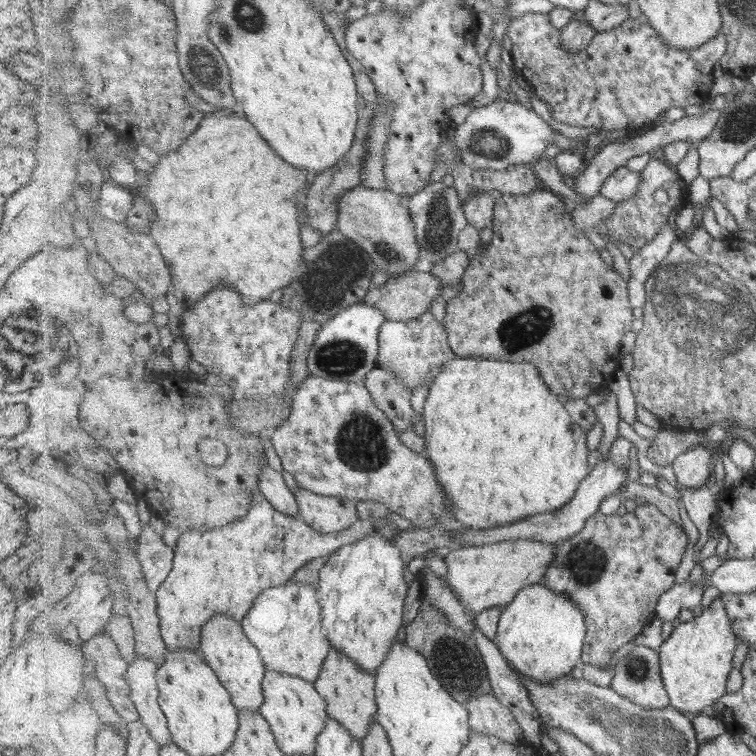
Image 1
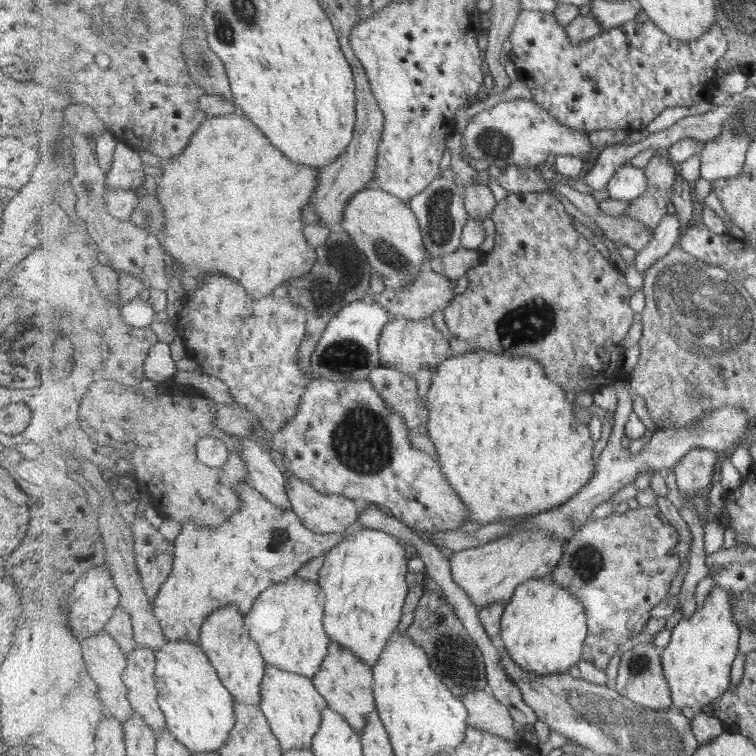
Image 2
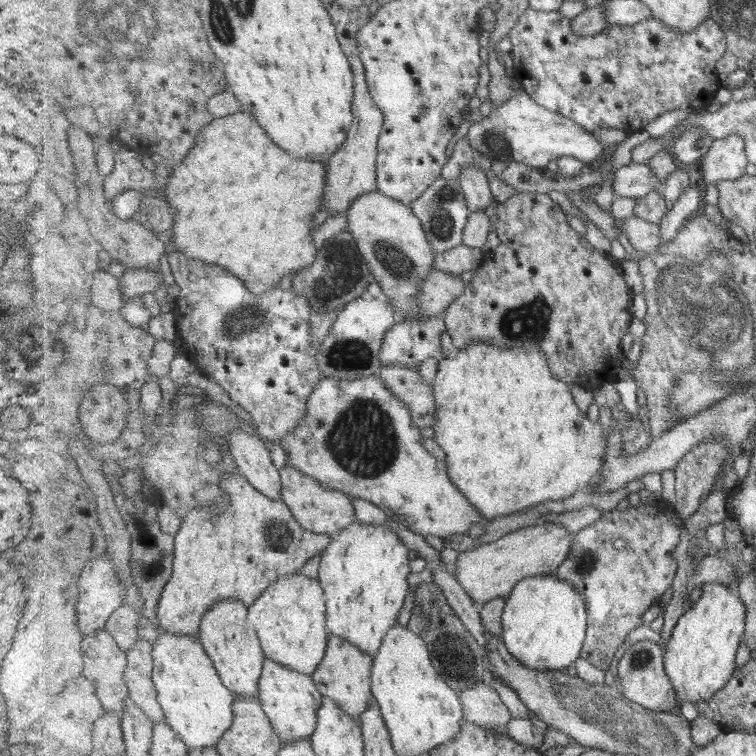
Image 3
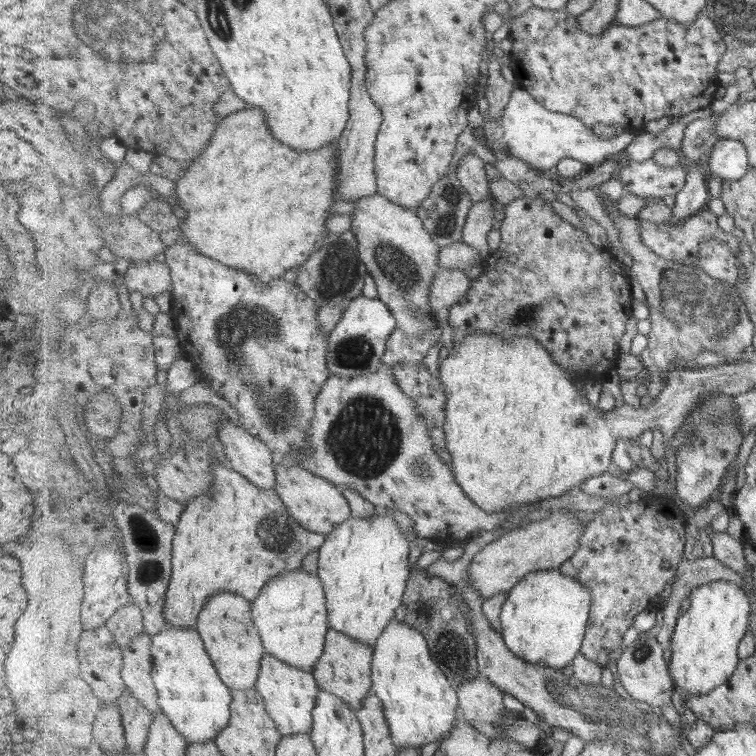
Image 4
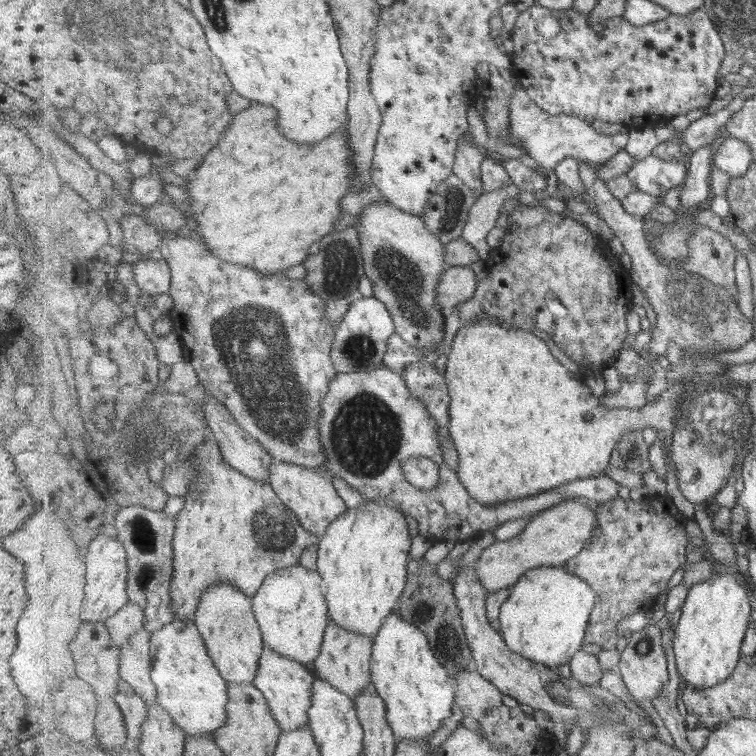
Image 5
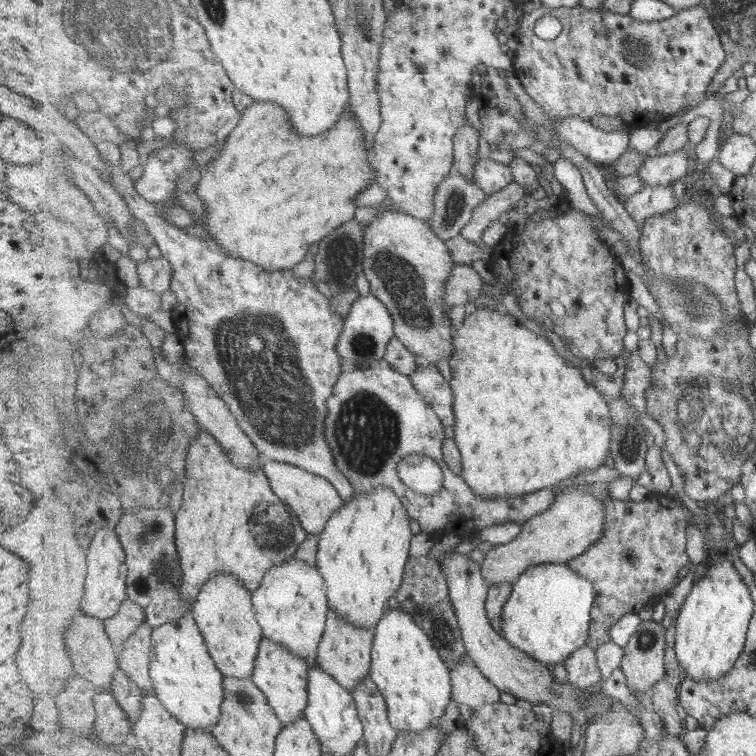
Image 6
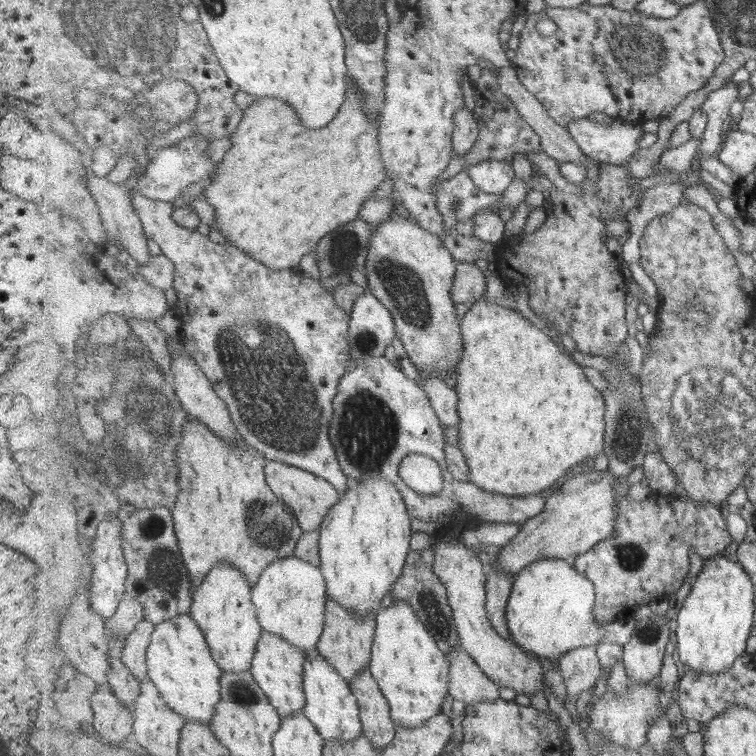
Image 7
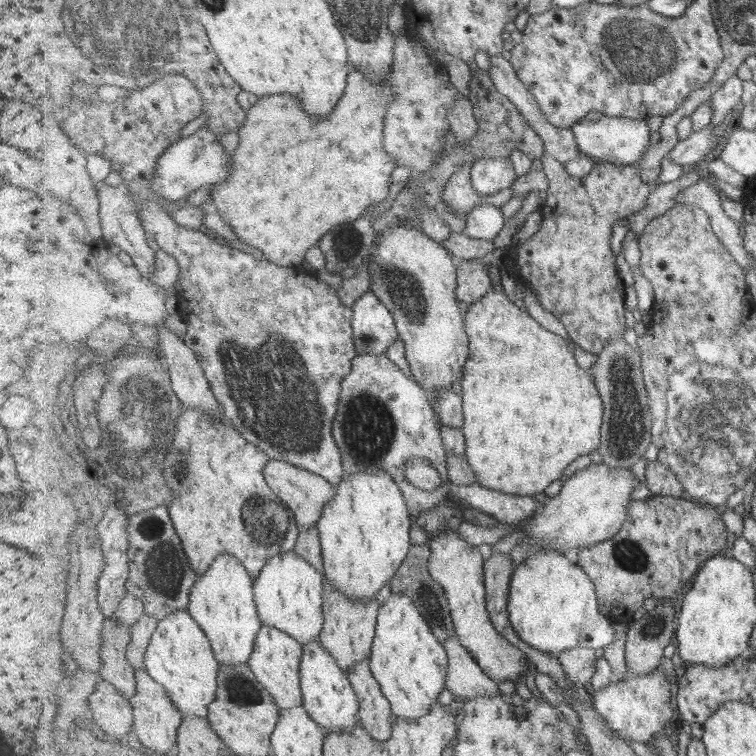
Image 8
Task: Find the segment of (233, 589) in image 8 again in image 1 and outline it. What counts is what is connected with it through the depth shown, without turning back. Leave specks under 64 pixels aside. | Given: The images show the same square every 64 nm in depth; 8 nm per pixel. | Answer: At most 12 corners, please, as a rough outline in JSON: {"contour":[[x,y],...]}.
{"contour":[[229,614],[205,624],[201,652],[238,710],[260,712],[268,670]]}

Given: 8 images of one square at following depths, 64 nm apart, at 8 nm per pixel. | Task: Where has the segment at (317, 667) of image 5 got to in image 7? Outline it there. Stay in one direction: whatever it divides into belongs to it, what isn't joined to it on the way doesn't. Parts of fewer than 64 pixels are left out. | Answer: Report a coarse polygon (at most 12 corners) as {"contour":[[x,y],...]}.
{"contour":[[328,598],[318,650],[345,680],[370,668],[376,618]]}

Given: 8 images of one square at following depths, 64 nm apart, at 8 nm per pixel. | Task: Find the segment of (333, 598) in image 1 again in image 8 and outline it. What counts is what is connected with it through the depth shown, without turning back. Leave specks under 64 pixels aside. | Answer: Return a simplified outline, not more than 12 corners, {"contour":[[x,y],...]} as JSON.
{"contour":[[383,468],[346,473],[316,526],[324,574],[367,602],[412,548]]}

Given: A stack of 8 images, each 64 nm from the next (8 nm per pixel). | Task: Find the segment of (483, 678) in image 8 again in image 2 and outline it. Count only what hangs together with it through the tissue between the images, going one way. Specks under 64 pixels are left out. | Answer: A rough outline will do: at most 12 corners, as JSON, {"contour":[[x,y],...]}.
{"contour":[[488,689],[462,697],[468,724],[509,741],[519,729]]}

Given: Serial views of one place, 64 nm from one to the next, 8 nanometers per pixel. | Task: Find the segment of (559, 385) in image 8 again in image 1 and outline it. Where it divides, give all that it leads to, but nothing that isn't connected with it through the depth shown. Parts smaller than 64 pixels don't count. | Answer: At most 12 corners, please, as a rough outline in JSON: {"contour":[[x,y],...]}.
{"contour":[[458,356],[425,454],[451,516],[555,513],[595,464],[529,362]]}

